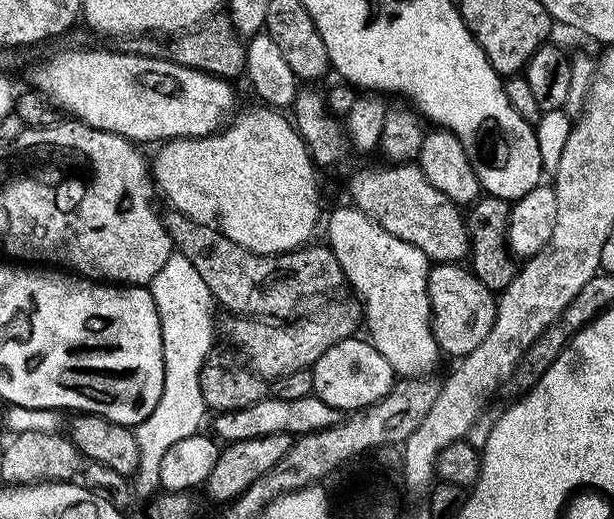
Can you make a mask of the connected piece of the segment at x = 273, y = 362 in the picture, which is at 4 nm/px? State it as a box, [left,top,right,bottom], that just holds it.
[220,298,364,380]

